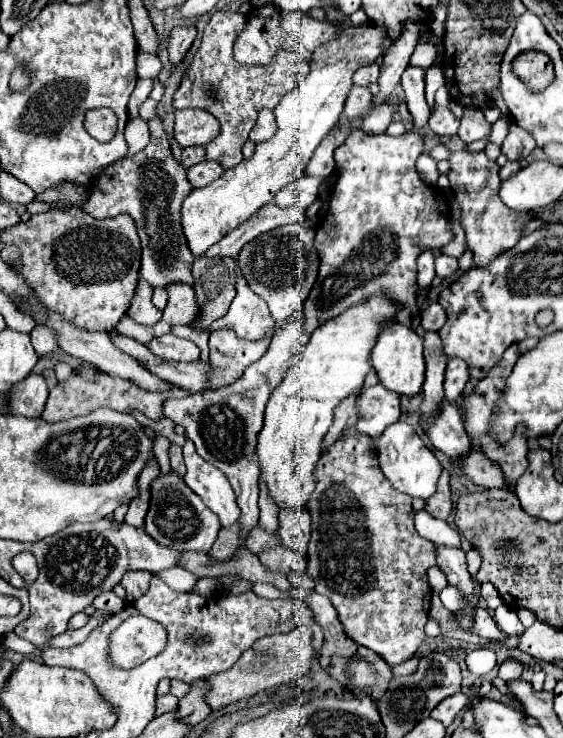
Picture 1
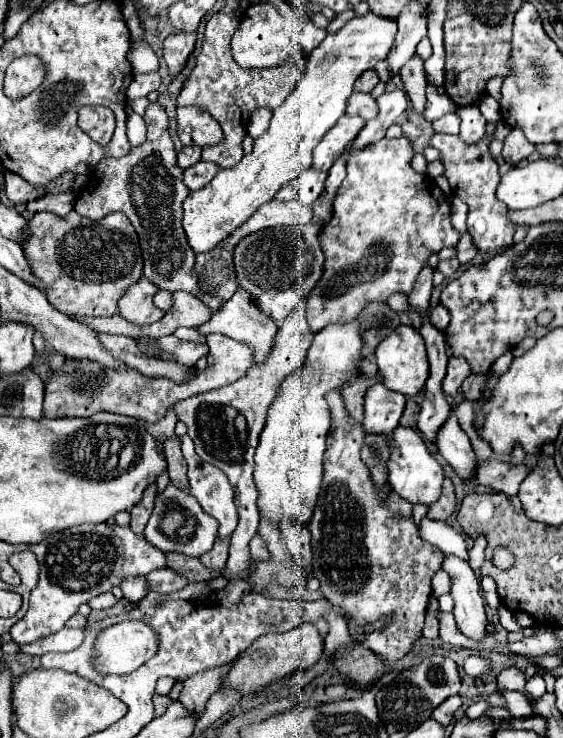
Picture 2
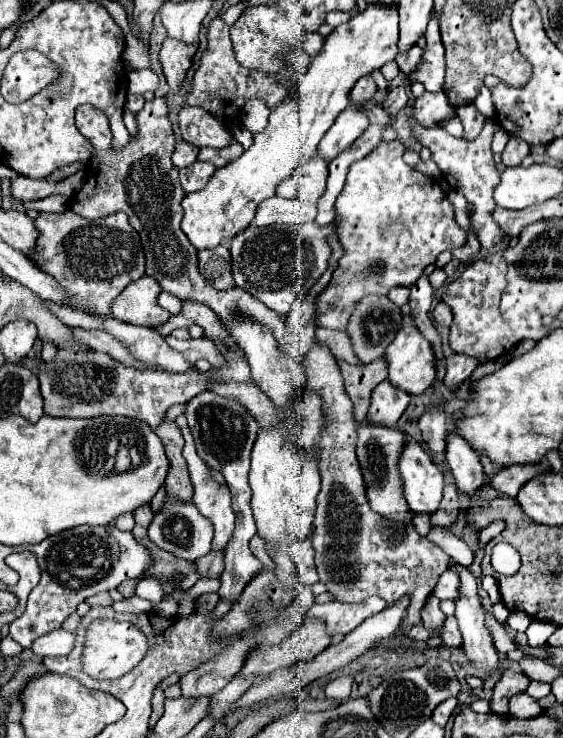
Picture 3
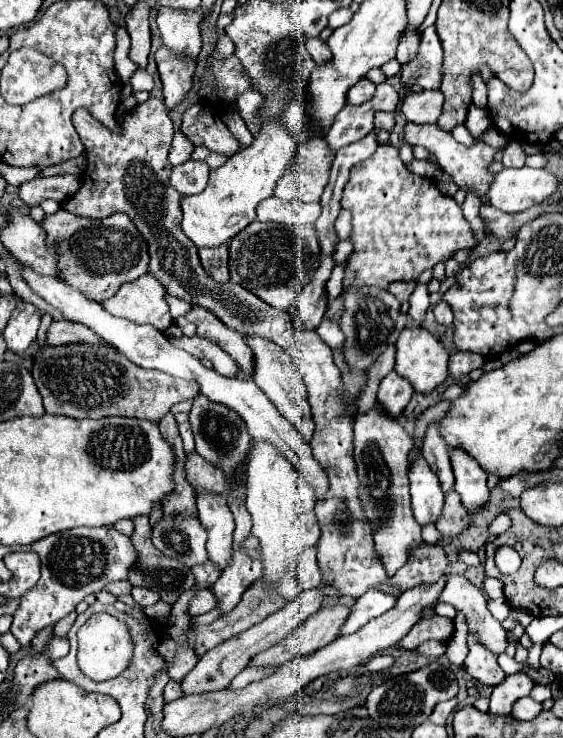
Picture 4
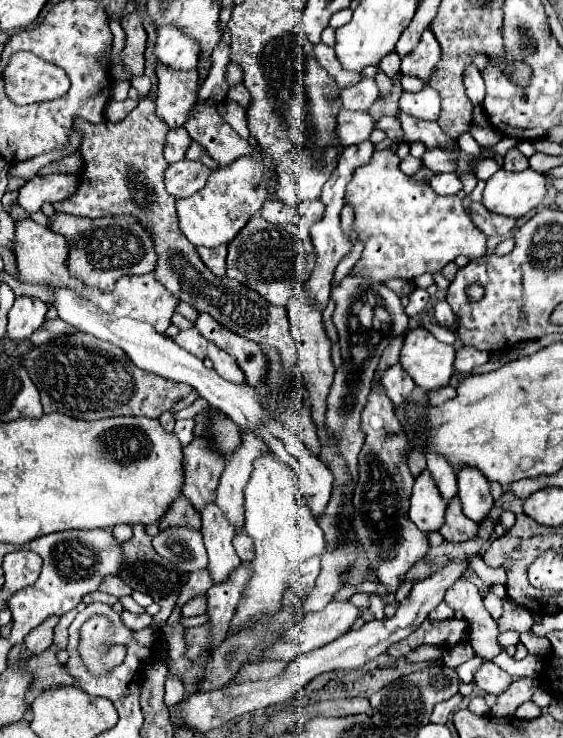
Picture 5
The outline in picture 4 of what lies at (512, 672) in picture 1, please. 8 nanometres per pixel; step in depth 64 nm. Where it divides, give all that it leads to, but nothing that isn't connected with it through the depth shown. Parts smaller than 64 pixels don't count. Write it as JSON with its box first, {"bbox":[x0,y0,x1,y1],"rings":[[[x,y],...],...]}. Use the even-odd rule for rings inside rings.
{"bbox":[490,674,534,716],"rings":[[[512,674],[502,684],[498,684],[490,696],[490,714],[506,716],[512,712],[512,704],[524,698],[534,688],[534,680],[528,674]]]}

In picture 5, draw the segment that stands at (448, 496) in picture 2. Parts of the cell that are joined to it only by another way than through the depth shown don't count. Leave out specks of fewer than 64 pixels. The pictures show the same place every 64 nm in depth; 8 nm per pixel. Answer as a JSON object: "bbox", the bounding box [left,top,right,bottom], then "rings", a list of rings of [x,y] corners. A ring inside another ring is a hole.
{"bbox":[440,498,478,542],"rings":[[[454,498],[454,500],[448,504],[446,522],[444,522],[444,526],[440,528],[440,534],[442,534],[448,542],[466,542],[466,540],[470,540],[470,538],[476,538],[478,526],[464,516],[462,506],[460,506],[460,498]]]}

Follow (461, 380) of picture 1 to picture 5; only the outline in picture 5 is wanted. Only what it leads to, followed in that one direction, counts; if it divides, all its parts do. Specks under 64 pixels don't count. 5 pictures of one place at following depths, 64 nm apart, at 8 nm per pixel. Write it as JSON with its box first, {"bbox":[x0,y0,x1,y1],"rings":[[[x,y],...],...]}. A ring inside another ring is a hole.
{"bbox":[454,346,490,374],"rings":[[[462,346],[456,350],[456,360],[454,360],[454,368],[460,374],[470,374],[476,366],[486,364],[490,358],[490,352],[480,352],[478,348],[468,348]]]}

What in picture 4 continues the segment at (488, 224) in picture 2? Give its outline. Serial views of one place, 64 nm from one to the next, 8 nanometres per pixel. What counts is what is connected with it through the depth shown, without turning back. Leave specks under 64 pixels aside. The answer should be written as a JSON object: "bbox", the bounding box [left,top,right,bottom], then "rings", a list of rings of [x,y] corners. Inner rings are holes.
{"bbox":[406,122,503,204],"rings":[[[406,122],[406,142],[412,144],[412,146],[420,144],[420,146],[428,148],[430,154],[436,156],[442,170],[448,172],[462,190],[472,190],[474,194],[478,194],[482,198],[482,204],[488,204],[486,190],[488,190],[490,180],[492,180],[492,174],[488,172],[488,166],[494,160],[494,154],[503,149],[496,150],[496,148],[484,144],[482,140],[476,140],[474,146],[466,148],[460,142],[456,142],[450,132],[444,132],[438,124],[414,124],[414,122]]]}

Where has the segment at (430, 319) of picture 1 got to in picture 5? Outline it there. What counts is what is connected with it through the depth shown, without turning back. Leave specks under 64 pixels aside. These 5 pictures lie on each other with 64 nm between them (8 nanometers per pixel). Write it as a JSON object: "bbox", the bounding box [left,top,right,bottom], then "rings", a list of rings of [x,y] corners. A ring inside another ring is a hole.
{"bbox":[434,300,456,328],"rings":[[[442,300],[442,302],[436,304],[436,308],[434,308],[434,318],[436,318],[436,322],[438,322],[440,326],[448,326],[448,328],[456,322],[456,316],[454,316],[454,312],[452,312],[452,308],[450,308],[450,304],[448,304],[446,300]]]}

